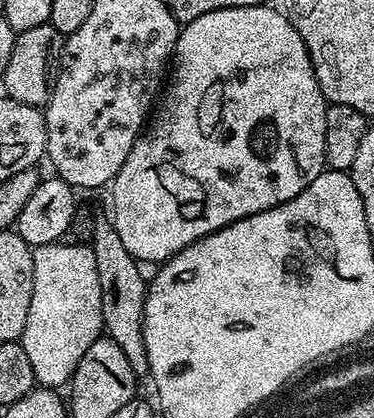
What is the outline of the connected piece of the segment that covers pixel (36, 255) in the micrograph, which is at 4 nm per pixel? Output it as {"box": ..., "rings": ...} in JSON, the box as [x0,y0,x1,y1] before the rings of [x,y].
{"box":[20,242,105,388],"rings":[[[52,242],[46,246],[38,246],[33,252],[33,287],[31,288],[31,308],[27,308],[27,324],[23,328],[20,336],[20,344],[23,351],[27,352],[28,363],[34,373],[36,385],[41,388],[61,388],[72,378],[75,368],[79,364],[79,360],[83,360],[83,352],[87,352],[87,348],[91,348],[91,344],[95,344],[95,340],[102,337],[105,325],[103,324],[103,312],[101,311],[101,293],[99,292],[99,271],[95,269],[95,252],[92,245],[89,244],[61,244],[60,242]]]}

